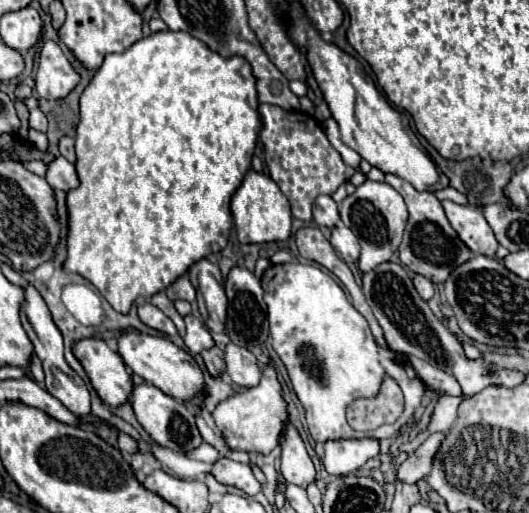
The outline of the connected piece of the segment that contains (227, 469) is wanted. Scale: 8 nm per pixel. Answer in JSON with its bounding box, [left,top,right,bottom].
[211,457,261,497]

